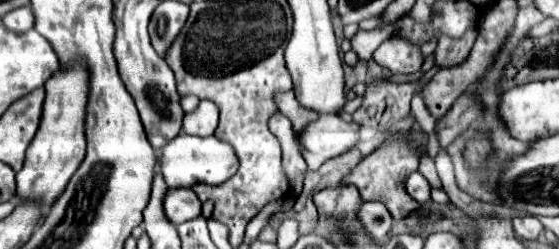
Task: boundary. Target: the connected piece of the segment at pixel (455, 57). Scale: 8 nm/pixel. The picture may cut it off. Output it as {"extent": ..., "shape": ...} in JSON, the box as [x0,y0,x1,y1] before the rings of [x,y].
{"extent":[435,29,477,69],"shape":[[[469,29],[467,37],[459,39],[459,41],[451,41],[449,37],[441,37],[437,43],[437,49],[435,49],[435,67],[449,69],[449,67],[461,65],[469,57],[475,37],[477,37],[477,29]]]}

